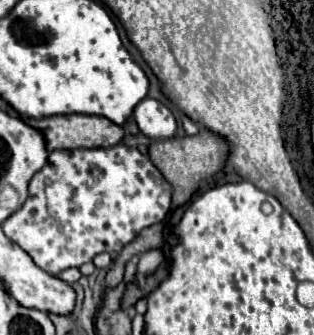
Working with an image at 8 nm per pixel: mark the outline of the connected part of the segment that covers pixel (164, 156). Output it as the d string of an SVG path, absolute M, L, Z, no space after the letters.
M201 128L199 134L195 134L195 136L159 140L149 146L151 162L159 168L159 172L165 176L165 180L173 186L173 206L187 204L205 178L223 170L229 154L231 154L231 146L229 146L227 138L223 138L221 134L213 134L207 128Z

